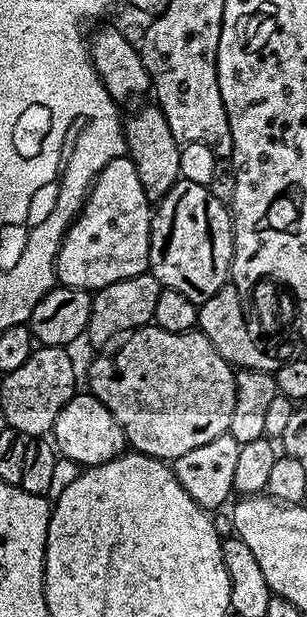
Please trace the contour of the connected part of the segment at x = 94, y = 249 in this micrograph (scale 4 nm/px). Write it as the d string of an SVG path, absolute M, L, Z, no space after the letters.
M128 157L113 159L94 178L86 202L66 230L58 250L56 279L61 286L96 293L116 281L147 274L150 265L152 204L140 185L140 173Z

